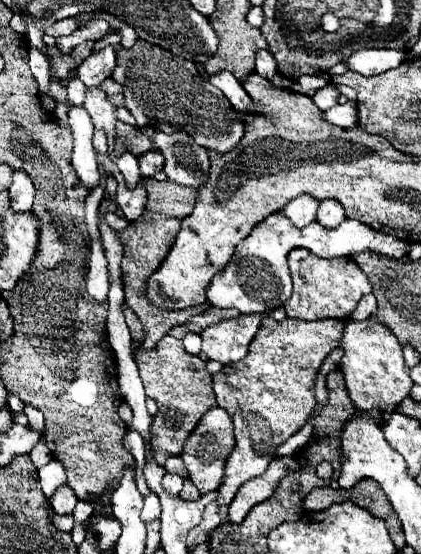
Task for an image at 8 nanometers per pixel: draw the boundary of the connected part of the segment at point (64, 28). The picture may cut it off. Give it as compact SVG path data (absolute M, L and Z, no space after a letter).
M65 18L65 20L53 22L45 32L51 34L51 36L67 36L67 34L71 34L77 26L79 26L79 24L77 24L73 18Z

